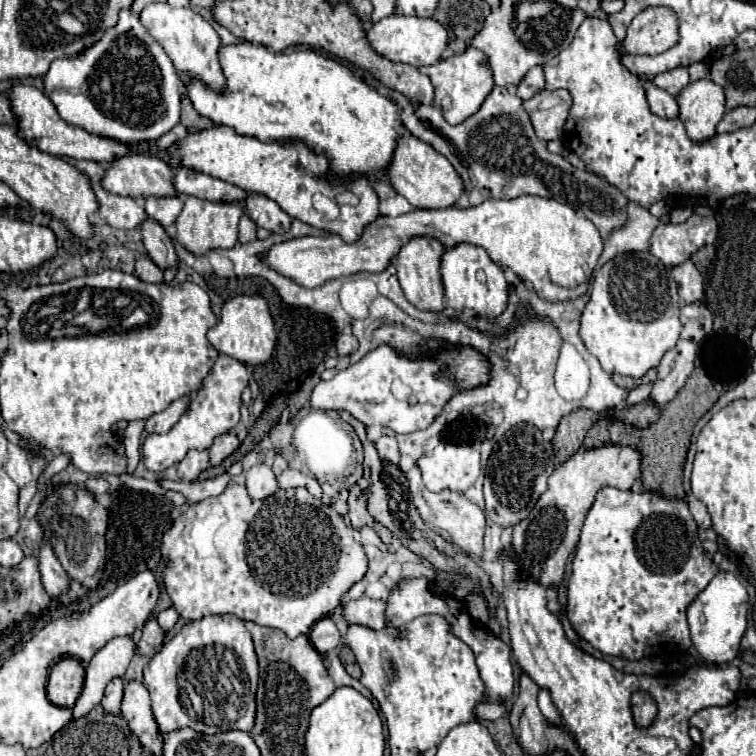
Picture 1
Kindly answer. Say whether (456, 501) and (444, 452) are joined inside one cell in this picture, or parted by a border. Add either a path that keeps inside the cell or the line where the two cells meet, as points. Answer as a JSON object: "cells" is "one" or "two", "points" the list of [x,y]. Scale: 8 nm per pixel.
{"cells":"two","points":[[417,465],[421,470],[422,480],[428,490],[441,492],[442,490],[450,489],[464,493]]}

